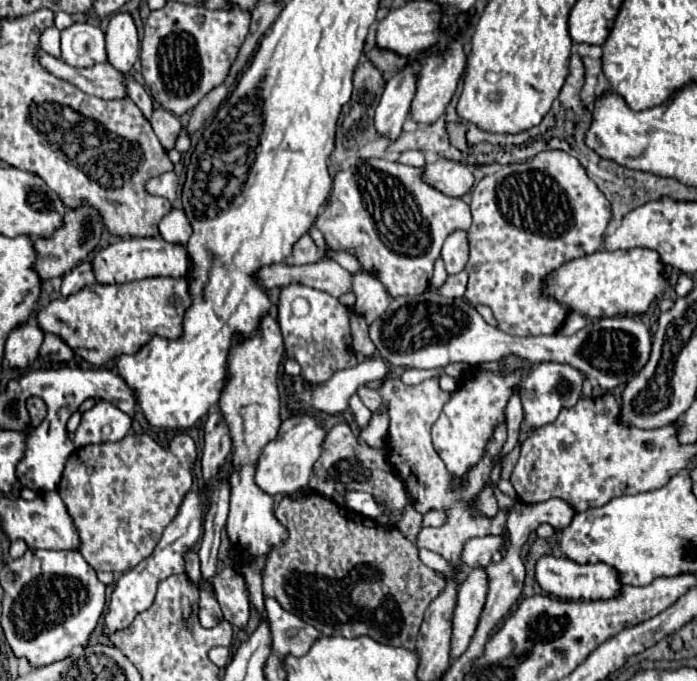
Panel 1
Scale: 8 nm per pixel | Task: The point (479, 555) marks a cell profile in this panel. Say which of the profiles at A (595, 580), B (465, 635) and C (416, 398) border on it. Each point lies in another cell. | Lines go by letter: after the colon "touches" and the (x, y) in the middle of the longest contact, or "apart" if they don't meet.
A: apart
B: touches (476, 567)
C: touches (475, 537)

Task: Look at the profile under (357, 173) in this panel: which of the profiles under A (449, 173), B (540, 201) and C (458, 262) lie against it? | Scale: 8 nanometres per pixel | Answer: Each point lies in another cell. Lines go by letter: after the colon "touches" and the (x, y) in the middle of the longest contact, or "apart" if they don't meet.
A: touches (434, 187)
B: touches (471, 217)
C: touches (448, 235)

